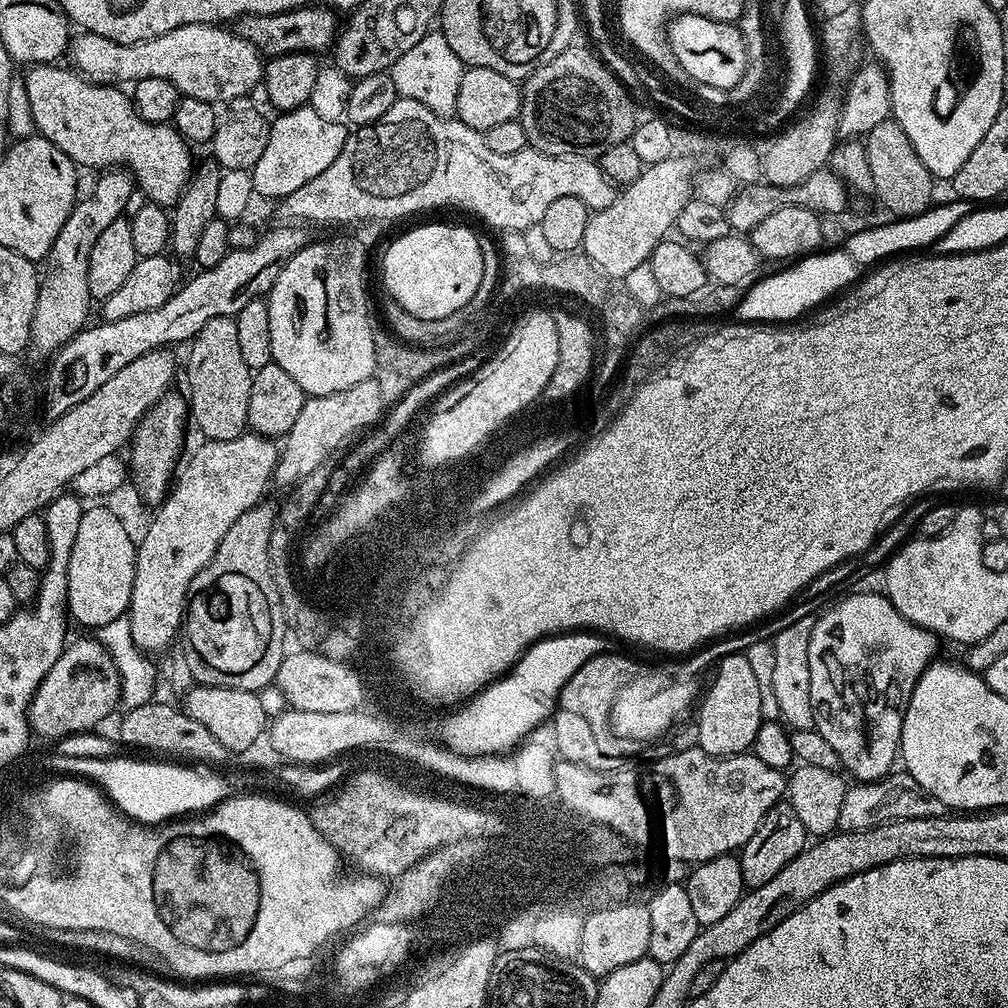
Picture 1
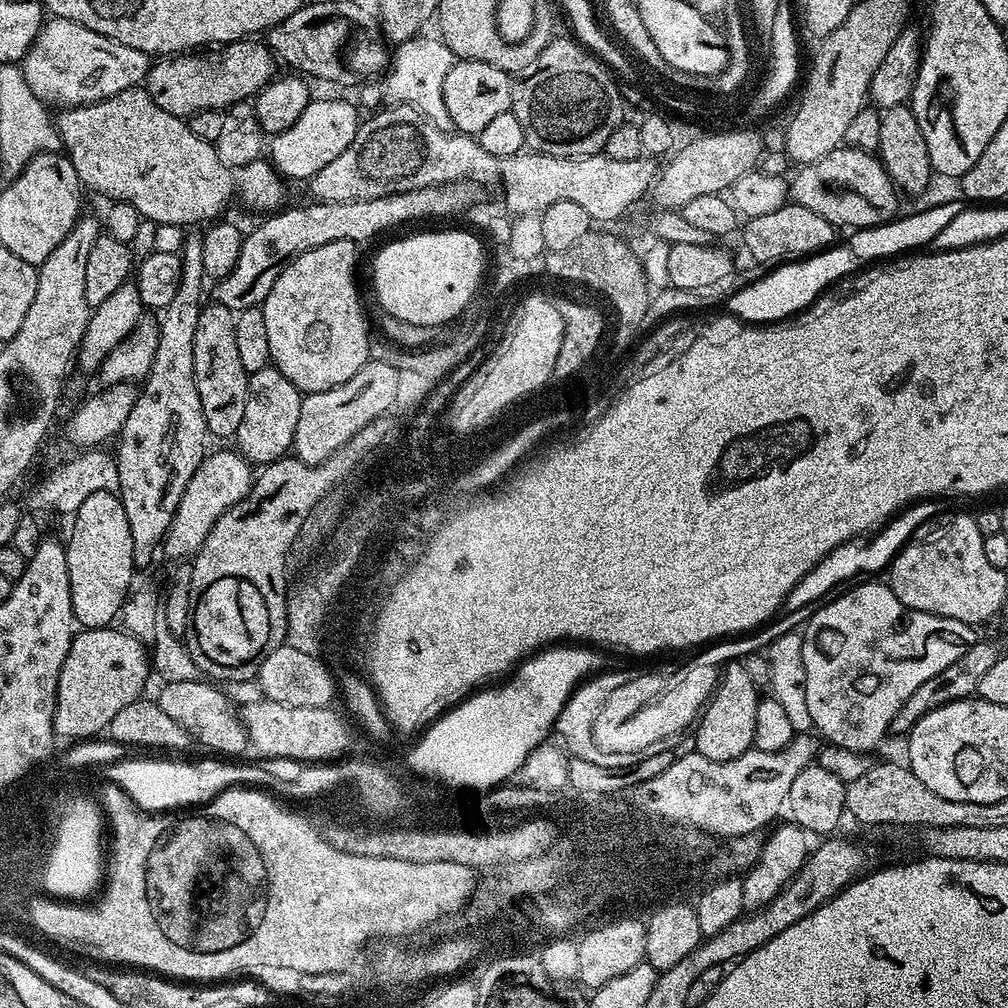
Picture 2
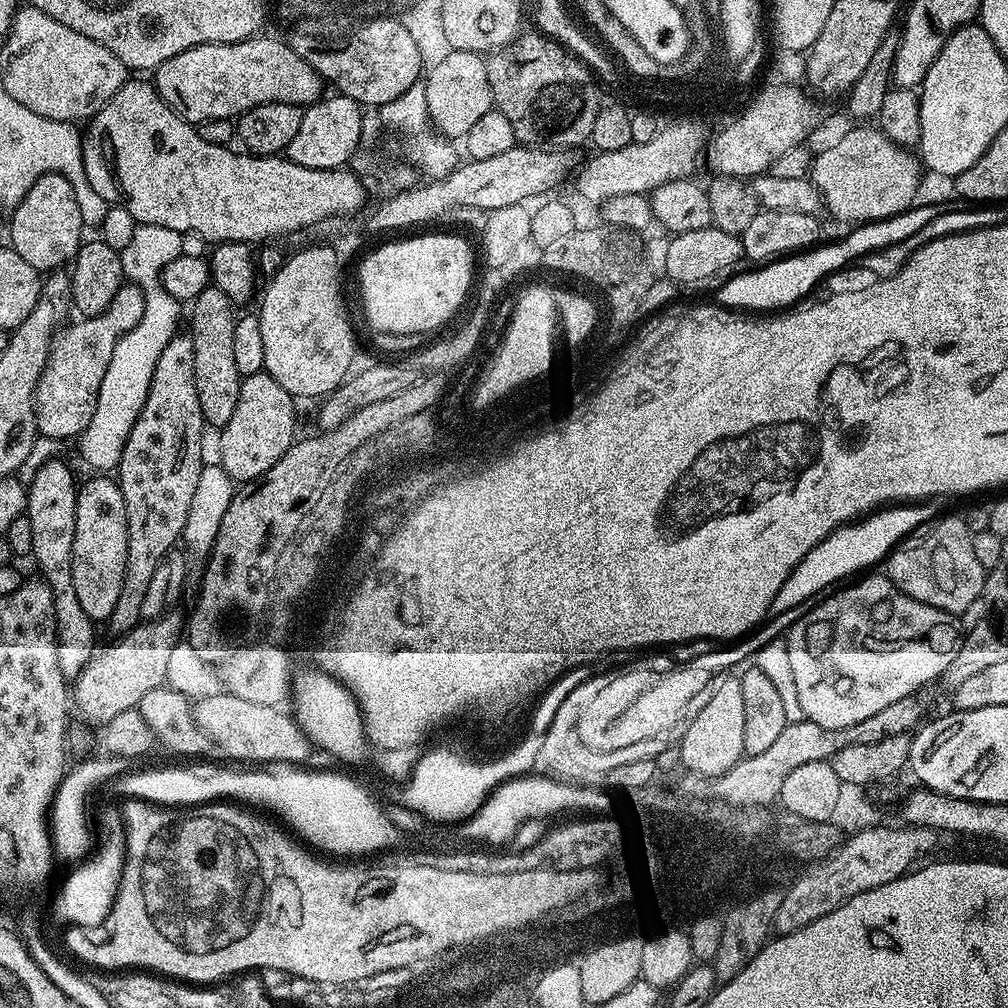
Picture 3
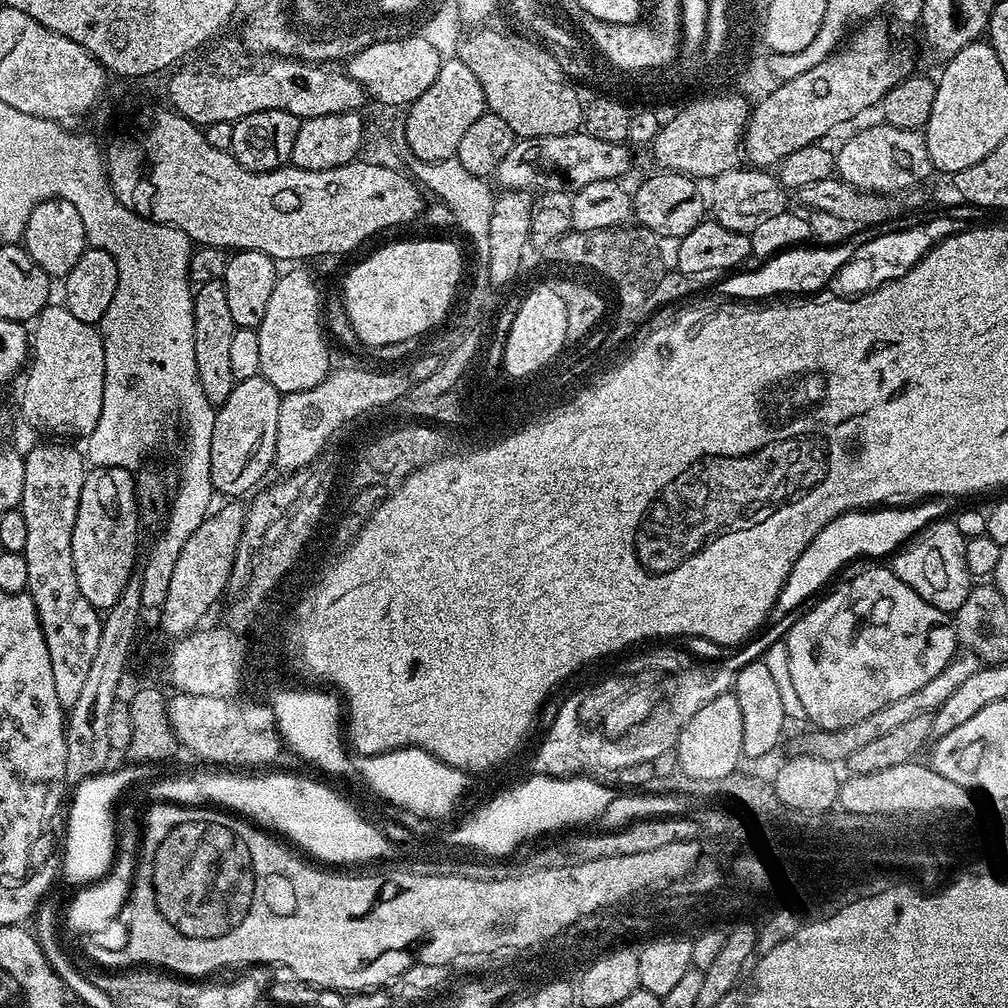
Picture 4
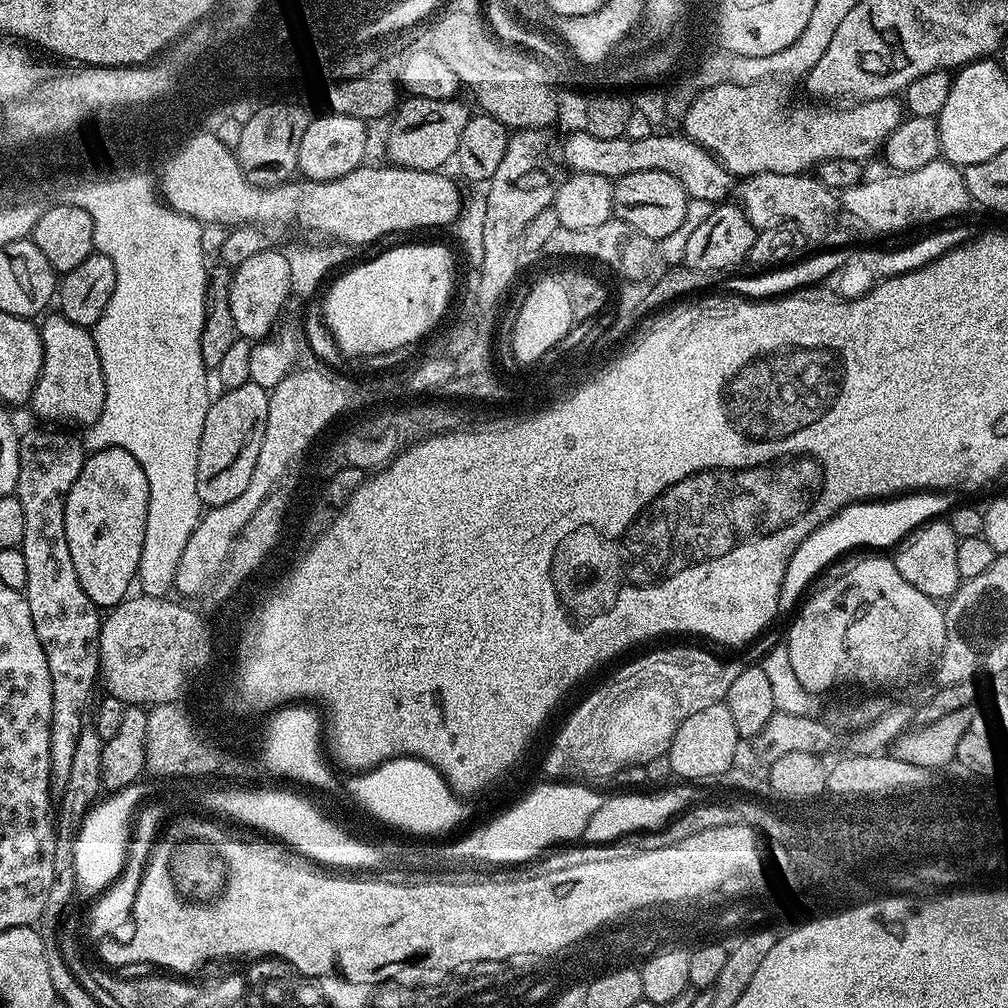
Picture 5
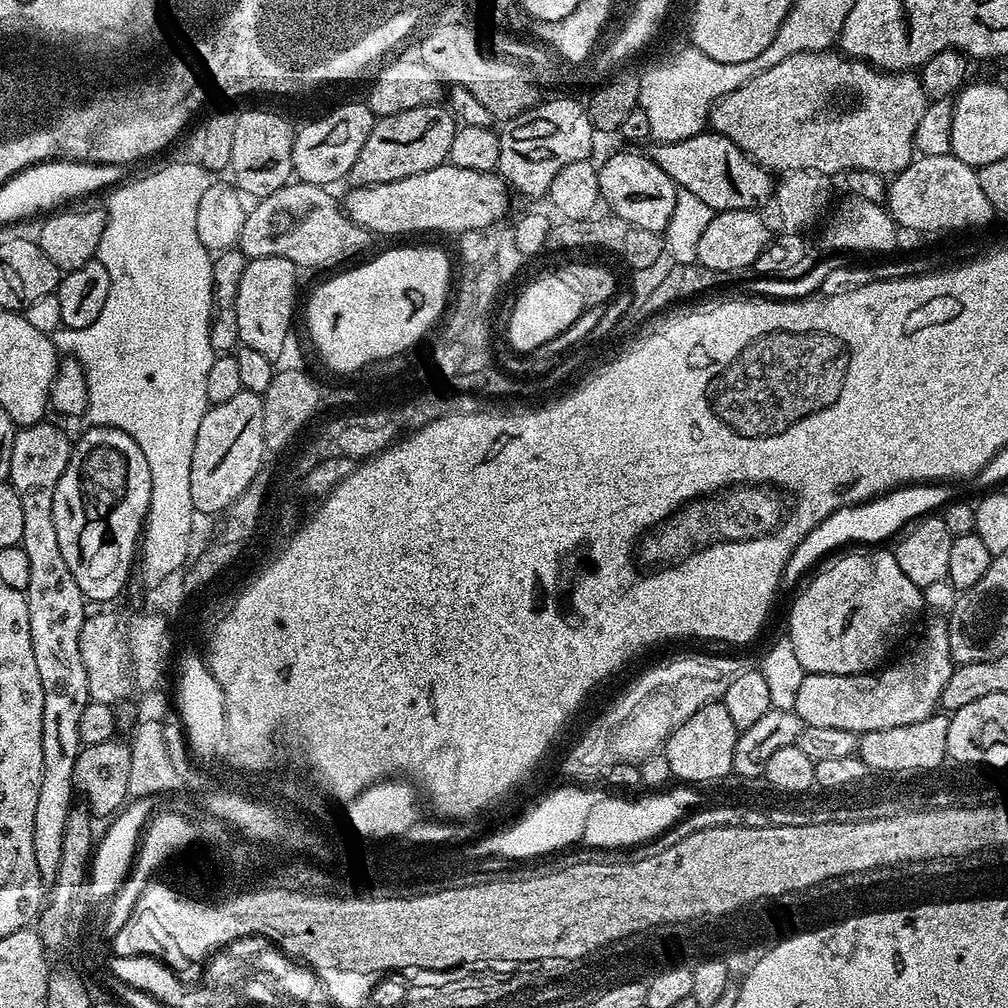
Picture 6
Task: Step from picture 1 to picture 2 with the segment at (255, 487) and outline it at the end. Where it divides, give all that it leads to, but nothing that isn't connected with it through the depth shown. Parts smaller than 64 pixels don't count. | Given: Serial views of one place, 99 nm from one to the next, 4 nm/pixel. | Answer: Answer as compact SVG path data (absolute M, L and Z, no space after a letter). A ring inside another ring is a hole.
M216 452L205 455L204 461L194 470L194 478L186 486L182 494L182 502L178 502L178 510L174 514L174 522L170 522L170 530L164 535L162 552L173 562L183 561L196 555L202 542L206 542L206 534L214 526L214 522L230 506L234 506L252 489L254 479L253 465L249 464L239 452Z

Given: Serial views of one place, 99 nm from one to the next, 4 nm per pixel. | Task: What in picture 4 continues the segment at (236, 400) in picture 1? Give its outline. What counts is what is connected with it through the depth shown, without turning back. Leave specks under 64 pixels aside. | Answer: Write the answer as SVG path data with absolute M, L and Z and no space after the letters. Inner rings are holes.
M223 279L211 280L199 285L192 297L194 310L194 366L196 377L202 386L202 394L214 406L230 398L230 390L236 385L234 370L230 370L231 339L236 333L236 323L226 303Z

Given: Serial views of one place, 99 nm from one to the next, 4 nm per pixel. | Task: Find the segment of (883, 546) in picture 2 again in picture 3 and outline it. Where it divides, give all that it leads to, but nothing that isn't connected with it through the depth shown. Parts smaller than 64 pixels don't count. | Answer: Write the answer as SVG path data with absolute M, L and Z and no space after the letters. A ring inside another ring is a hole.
M926 505L888 506L871 513L863 520L833 531L818 546L812 547L806 558L795 567L791 577L783 583L782 589L768 608L768 616L778 617L816 595L818 591L833 587L834 582L862 568L872 566L878 561L881 563L897 544L908 537L906 535L924 522L929 523L935 517L933 508Z

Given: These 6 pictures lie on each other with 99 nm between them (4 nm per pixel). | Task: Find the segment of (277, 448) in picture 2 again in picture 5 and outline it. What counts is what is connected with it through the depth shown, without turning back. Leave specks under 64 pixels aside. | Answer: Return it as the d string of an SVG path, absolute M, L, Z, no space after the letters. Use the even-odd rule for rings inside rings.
M246 383L237 388L230 388L219 393L221 396L211 401L206 414L206 426L202 426L202 438L198 446L198 498L201 505L208 508L222 506L242 494L249 485L258 452L261 449L262 438L266 431L266 414L269 389L254 383Z

